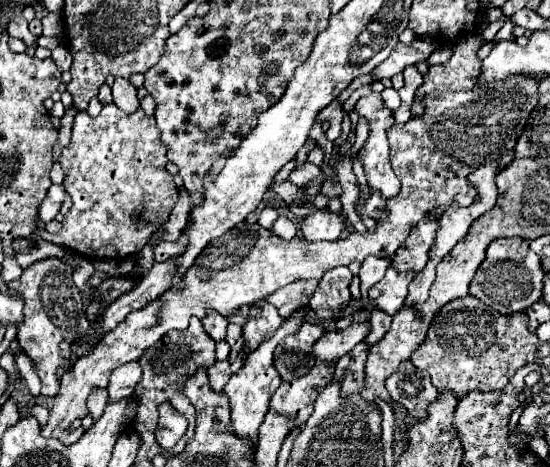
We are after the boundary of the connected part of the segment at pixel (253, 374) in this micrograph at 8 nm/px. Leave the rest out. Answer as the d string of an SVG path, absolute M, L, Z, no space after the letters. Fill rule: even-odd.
M299 310L295 314L291 314L287 320L283 320L283 324L277 328L277 332L263 340L243 362L241 370L231 374L229 382L225 384L223 392L229 396L231 402L231 422L233 422L233 430L237 436L247 436L253 442L257 442L257 428L261 426L267 410L269 410L269 400L275 394L275 390L281 386L281 376L273 366L273 352L275 348L281 344L281 340L289 334L295 334L297 328L303 324L305 320L305 310Z

